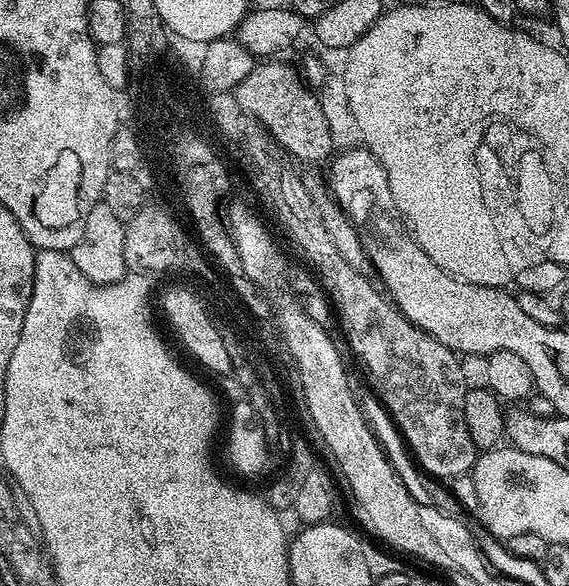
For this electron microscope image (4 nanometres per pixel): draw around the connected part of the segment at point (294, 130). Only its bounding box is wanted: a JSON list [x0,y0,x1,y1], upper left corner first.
[233,61,332,163]

